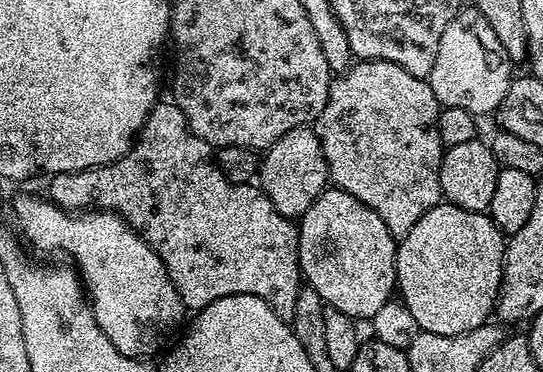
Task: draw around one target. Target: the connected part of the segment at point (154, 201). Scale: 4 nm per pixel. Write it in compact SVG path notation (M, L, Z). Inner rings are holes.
M157 102L152 112L148 114L148 120L144 122L143 129L136 136L135 143L133 143L130 150L121 159L113 163L107 163L101 167L91 167L85 171L71 171L70 173L51 176L47 180L47 198L55 203L57 207L61 207L63 211L83 213L89 209L95 209L97 211L110 211L113 215L119 215L125 223L130 224L156 250L158 257L162 261L162 265L166 265L166 273L170 277L170 281L174 285L174 289L178 293L180 300L184 303L185 308L191 309L193 312L198 312L206 305L210 305L222 297L253 295L262 301L266 301L266 305L270 305L270 309L274 309L274 313L278 313L278 317L282 317L284 323L291 324L292 318L294 317L294 304L298 301L298 293L302 286L300 236L298 234L297 224L293 220L287 219L282 213L278 213L278 209L272 207L272 203L264 196L259 186L226 181L226 177L222 177L222 173L216 164L212 144L202 141L202 137L198 137L193 133L190 125L186 121L186 117L182 113L182 109L178 109L176 102L167 102Z

